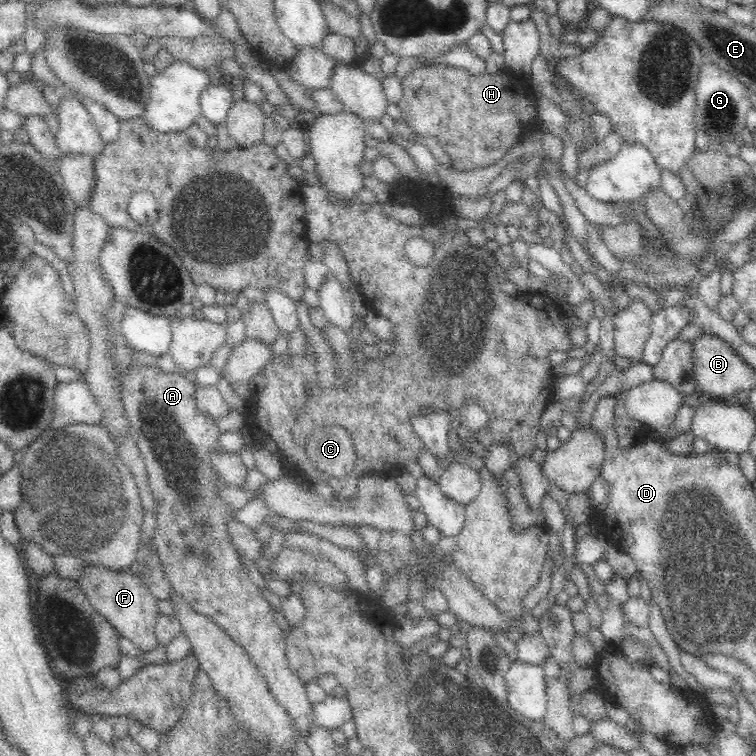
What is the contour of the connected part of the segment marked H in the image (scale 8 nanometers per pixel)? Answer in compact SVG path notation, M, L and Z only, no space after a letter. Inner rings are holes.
M437 65L417 66L402 80L403 95L399 100L401 119L419 139L434 138L438 146L446 152L450 166L454 172L472 172L477 168L486 168L500 164L504 156L516 148L534 130L534 126L542 126L536 107L536 90L533 88L531 76L517 76L507 70L499 73L470 73L456 70L454 67ZM532 98L532 124L528 125L518 118L520 100Z

